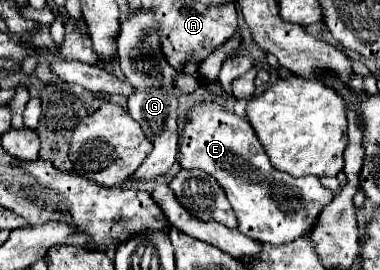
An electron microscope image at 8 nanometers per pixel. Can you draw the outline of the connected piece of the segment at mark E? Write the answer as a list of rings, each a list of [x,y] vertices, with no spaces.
[[[218,101],[196,103],[188,109],[186,123],[180,131],[178,161],[182,169],[202,169],[212,175],[226,191],[238,217],[238,229],[250,239],[272,245],[290,243],[304,235],[334,199],[334,193],[322,187],[314,175],[294,179],[292,175],[276,171],[250,123]]]

